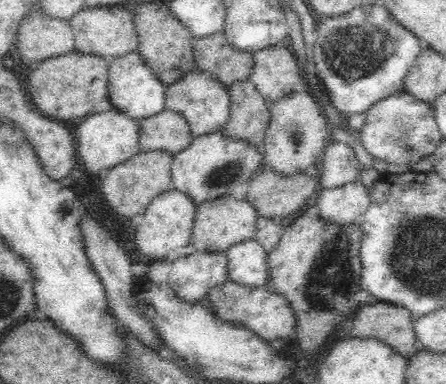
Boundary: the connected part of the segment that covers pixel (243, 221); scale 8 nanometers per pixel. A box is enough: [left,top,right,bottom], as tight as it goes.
[190,195,257,253]

